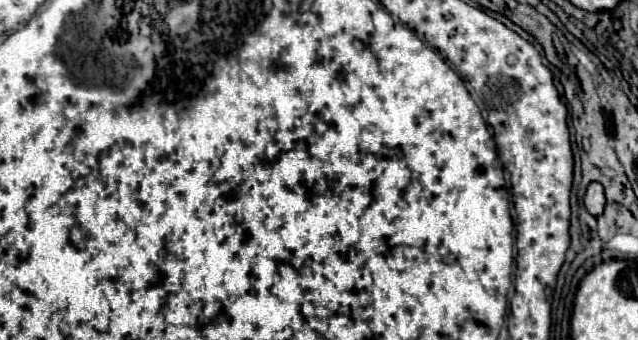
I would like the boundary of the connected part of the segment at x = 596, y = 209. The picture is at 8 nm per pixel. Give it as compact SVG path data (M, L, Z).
M591 183L587 187L587 195L585 195L585 207L591 215L601 215L603 207L605 207L605 193L603 193L603 185L599 183Z

